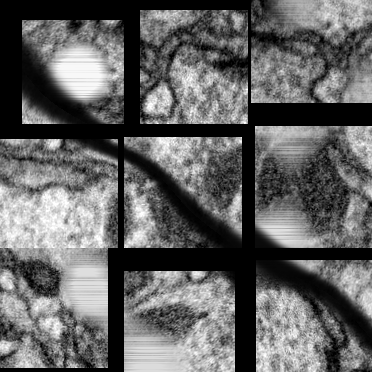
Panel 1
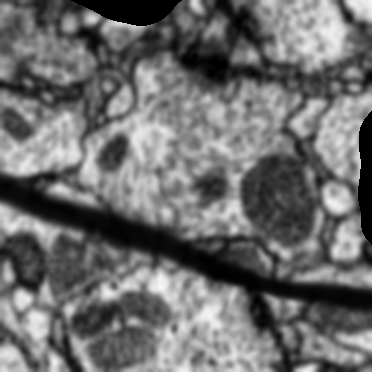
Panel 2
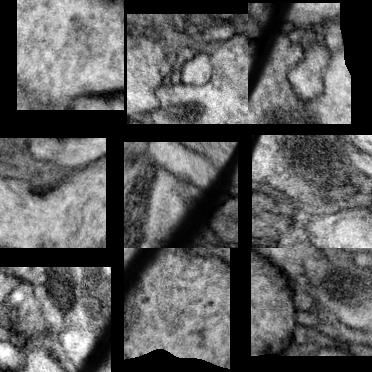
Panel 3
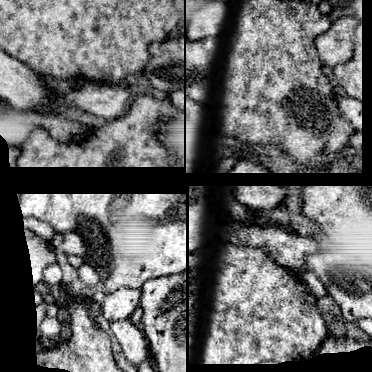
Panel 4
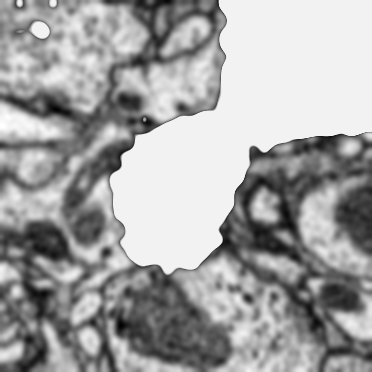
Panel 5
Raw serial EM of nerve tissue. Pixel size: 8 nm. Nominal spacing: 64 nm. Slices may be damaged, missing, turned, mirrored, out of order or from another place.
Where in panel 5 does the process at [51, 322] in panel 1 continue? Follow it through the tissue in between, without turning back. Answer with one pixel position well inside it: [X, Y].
[89, 305]

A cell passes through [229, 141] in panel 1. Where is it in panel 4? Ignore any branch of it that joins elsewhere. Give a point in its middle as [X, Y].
[241, 53]

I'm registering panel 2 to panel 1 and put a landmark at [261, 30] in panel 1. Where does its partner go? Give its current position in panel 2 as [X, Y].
[239, 61]

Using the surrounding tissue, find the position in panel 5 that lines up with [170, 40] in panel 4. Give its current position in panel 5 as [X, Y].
[138, 68]

